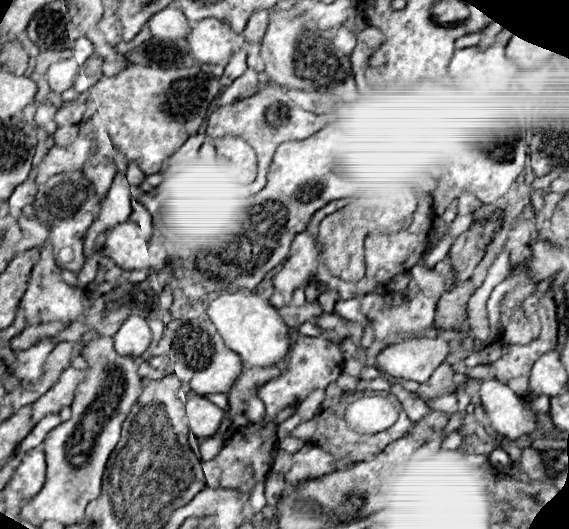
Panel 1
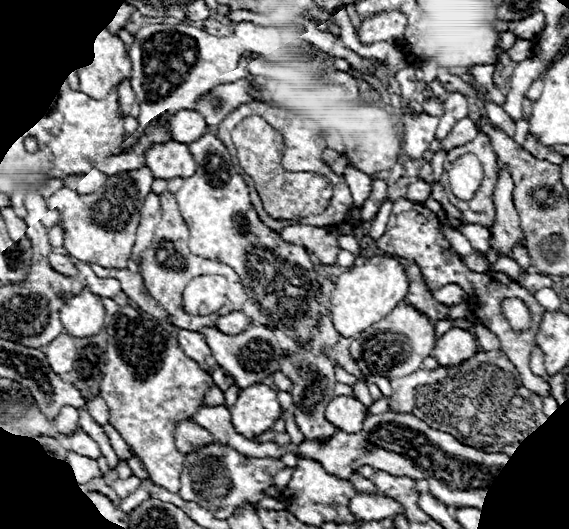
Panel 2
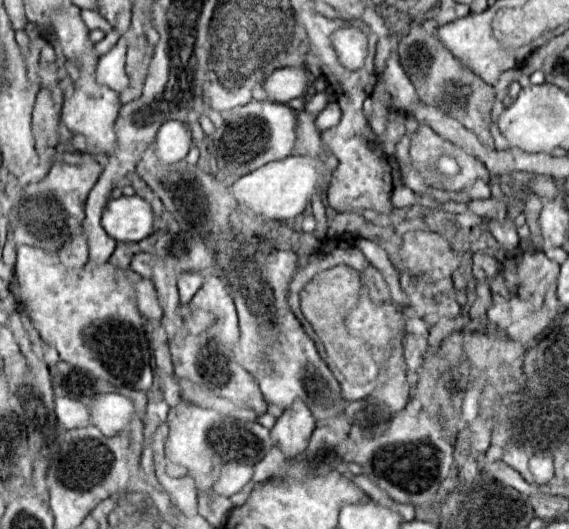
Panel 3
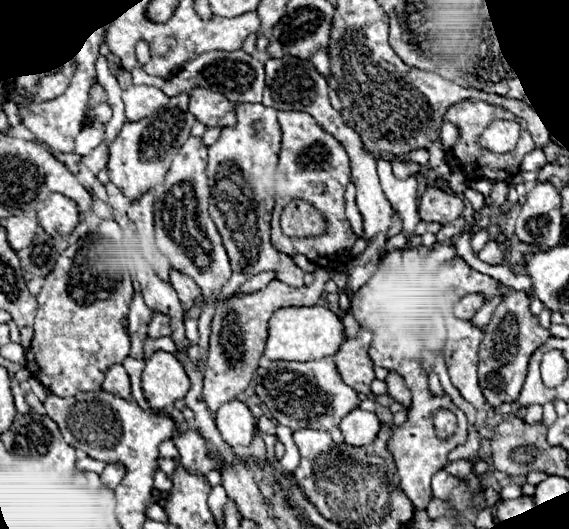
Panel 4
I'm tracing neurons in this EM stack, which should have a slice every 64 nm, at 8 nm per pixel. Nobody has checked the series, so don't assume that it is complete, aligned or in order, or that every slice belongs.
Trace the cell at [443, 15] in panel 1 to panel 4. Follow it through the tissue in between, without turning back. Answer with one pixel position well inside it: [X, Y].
[162, 6]

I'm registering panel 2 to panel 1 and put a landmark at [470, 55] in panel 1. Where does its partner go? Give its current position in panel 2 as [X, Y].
[87, 74]

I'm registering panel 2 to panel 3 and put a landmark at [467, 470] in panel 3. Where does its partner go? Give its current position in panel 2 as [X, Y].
[194, 10]

